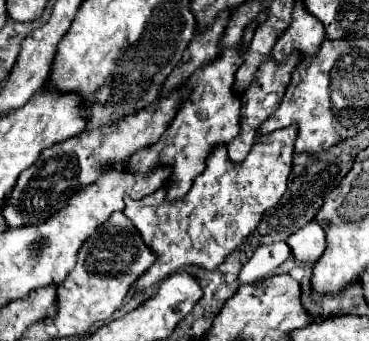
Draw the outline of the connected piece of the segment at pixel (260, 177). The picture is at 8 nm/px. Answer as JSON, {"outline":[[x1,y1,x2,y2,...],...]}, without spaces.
{"outline":[[285,127,265,135,265,139,257,139,253,151,249,151,241,165,225,159,225,147,215,147,207,159,205,171,195,179,185,199,165,203,163,187,145,199,127,203,123,213,133,221,145,245,157,257,155,271,147,271,135,283,135,289,145,291,185,267,215,271,251,235,251,231,255,231,261,215,283,197,291,173,295,137,297,127]]}

